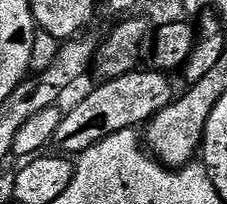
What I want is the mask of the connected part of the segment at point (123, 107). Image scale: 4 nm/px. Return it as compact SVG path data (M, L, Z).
M137 71L130 75L122 75L118 79L101 80L100 86L93 93L86 94L72 110L64 113L52 145L60 148L57 150L61 154L79 155L94 147L94 143L118 131L143 126L176 100L178 90L172 86L168 77L171 76L160 71Z

